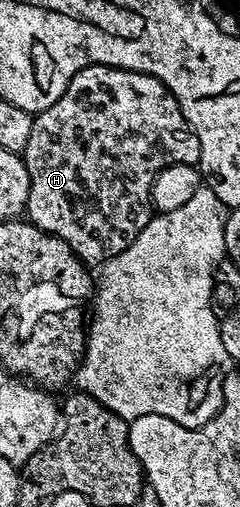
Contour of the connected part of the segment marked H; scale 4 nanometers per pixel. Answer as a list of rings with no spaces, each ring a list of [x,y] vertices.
[[[87,66],[73,75],[70,84],[67,85],[67,90],[54,104],[32,117],[29,144],[25,144],[21,157],[29,172],[29,200],[25,211],[26,217],[39,230],[44,230],[65,240],[65,244],[69,244],[69,248],[73,248],[75,255],[84,264],[92,264],[91,262],[102,264],[113,256],[125,252],[125,248],[129,248],[129,244],[133,244],[133,240],[137,240],[141,228],[145,228],[145,224],[149,224],[149,220],[153,216],[151,189],[156,176],[167,166],[175,163],[191,166],[198,163],[199,141],[195,133],[191,131],[191,125],[185,120],[178,100],[167,91],[167,85],[161,80],[148,74],[138,74],[132,70],[116,70],[114,66]]]

